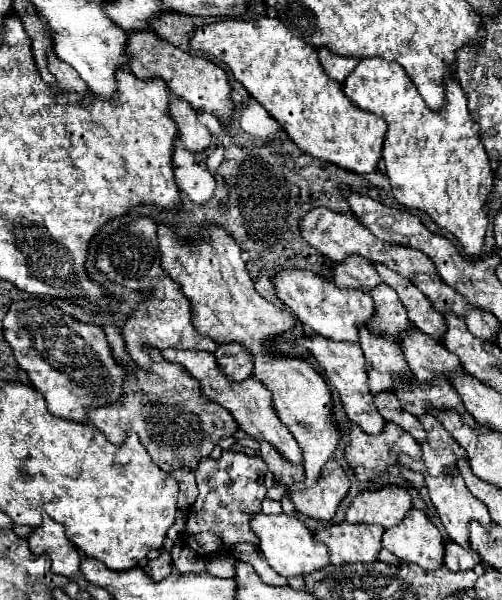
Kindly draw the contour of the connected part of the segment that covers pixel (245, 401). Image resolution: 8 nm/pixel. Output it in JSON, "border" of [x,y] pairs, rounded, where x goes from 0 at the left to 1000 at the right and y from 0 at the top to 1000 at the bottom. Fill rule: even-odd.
{"border":[[[325,582],[321,585],[329,602],[341,605],[357,605],[369,612],[369,618],[388,628],[400,638],[400,655],[404,662],[412,662],[416,668],[428,668],[444,678],[452,678],[464,695],[476,705],[476,715],[484,715],[492,725],[500,725],[512,735],[532,735],[544,742],[548,752],[556,752],[556,758],[572,768],[580,768],[584,775],[604,775],[604,752],[596,748],[588,728],[580,725],[580,718],[556,702],[556,695],[548,692],[548,682],[540,675],[540,655],[532,648],[524,648],[524,642],[516,642],[516,635],[508,635],[504,628],[480,635],[480,638],[460,638],[448,632],[448,625],[436,618],[424,588],[408,588],[408,585],[357,585],[357,582]]]}

